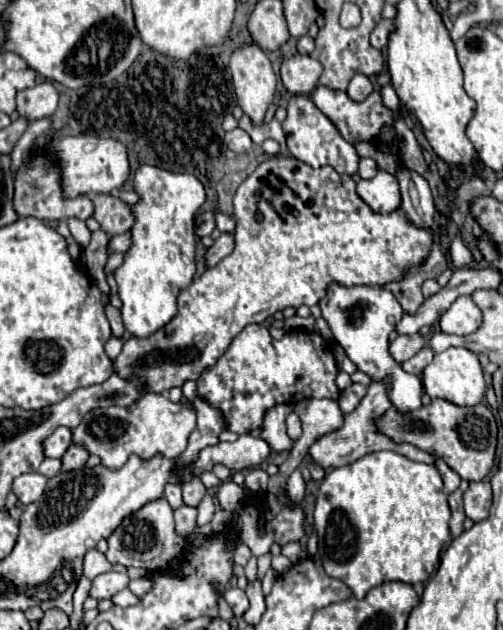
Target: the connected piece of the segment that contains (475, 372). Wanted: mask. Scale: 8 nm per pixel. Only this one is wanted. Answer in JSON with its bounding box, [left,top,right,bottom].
[423,347,487,407]

